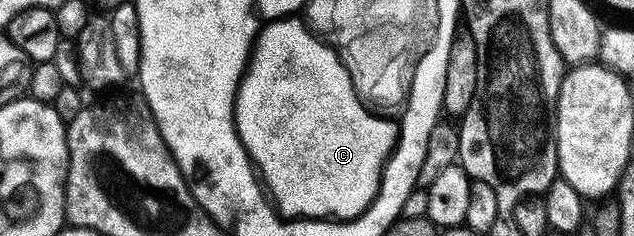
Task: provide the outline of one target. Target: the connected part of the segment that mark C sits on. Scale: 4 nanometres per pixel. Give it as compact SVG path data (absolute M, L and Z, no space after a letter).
M289 16L277 18L274 22L266 22L256 35L256 45L252 47L252 56L248 60L248 68L240 79L240 87L236 93L236 131L244 150L258 171L275 209L288 220L351 220L357 218L374 200L380 187L380 173L384 171L392 150L396 146L398 126L391 117L381 116L368 109L360 97L354 92L354 84L350 80L347 68L337 56L336 51L322 38L317 38L299 17Z

